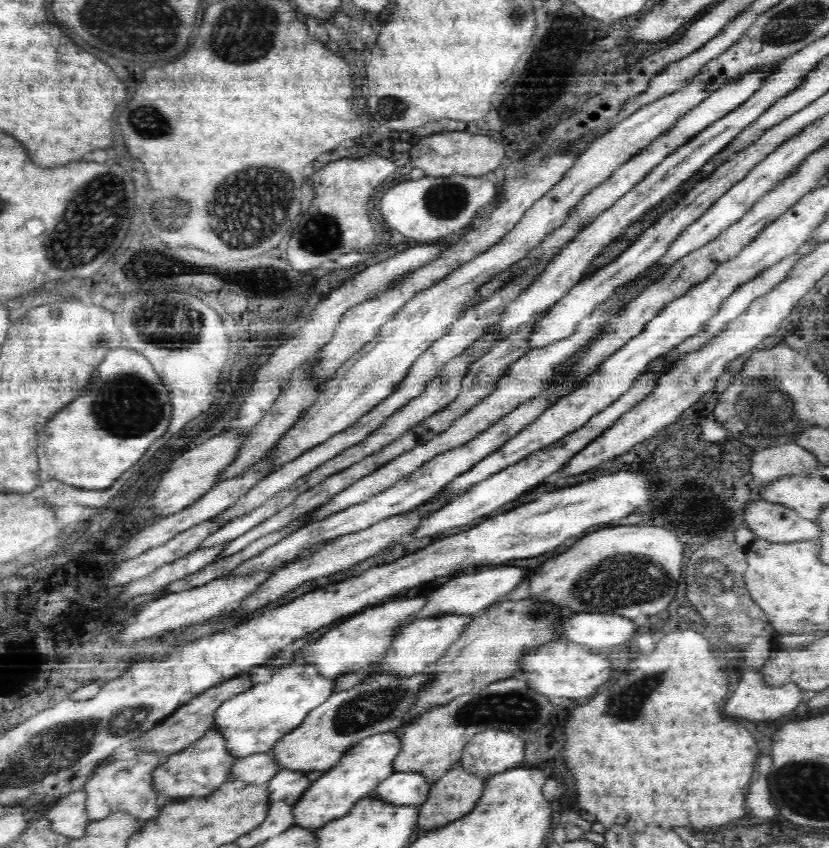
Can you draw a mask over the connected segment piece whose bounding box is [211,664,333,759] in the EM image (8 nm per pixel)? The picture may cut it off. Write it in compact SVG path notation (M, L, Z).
M292 664L286 668L274 670L270 680L252 685L239 692L230 700L225 700L213 713L213 726L224 739L224 748L228 756L236 759L266 753L284 733L302 724L304 716L316 706L320 706L332 694L332 680L323 678L314 668Z

